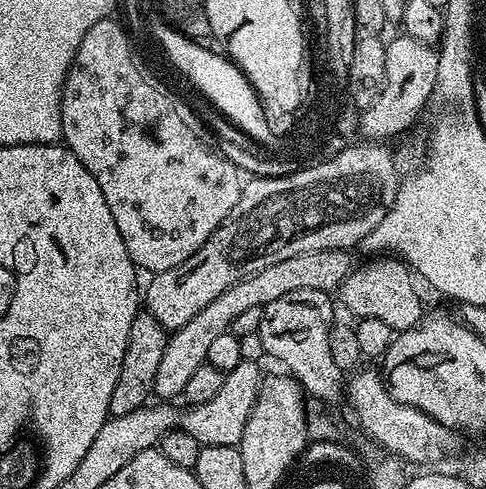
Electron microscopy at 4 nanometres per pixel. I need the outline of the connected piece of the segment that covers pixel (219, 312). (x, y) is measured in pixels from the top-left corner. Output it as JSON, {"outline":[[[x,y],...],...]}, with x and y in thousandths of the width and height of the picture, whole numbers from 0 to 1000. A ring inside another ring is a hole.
{"outline":[[[704,507],[609,519],[605,528],[586,528],[562,544],[545,544],[545,552],[471,585],[471,593],[463,593],[463,601],[449,609],[438,609],[438,618],[430,618],[430,626],[422,626],[414,642],[397,642],[397,650],[389,650],[381,667],[358,673],[346,685],[340,724],[331,724],[331,744],[323,748],[317,808],[321,802],[327,808],[321,812],[335,822],[352,822],[374,812],[397,757],[426,742],[430,706],[444,695],[447,683],[469,677],[479,650],[494,646],[502,634],[539,632],[553,618],[570,618],[570,609],[595,601],[601,593],[660,593],[675,601],[687,599],[726,550],[722,521],[720,513]]]}

